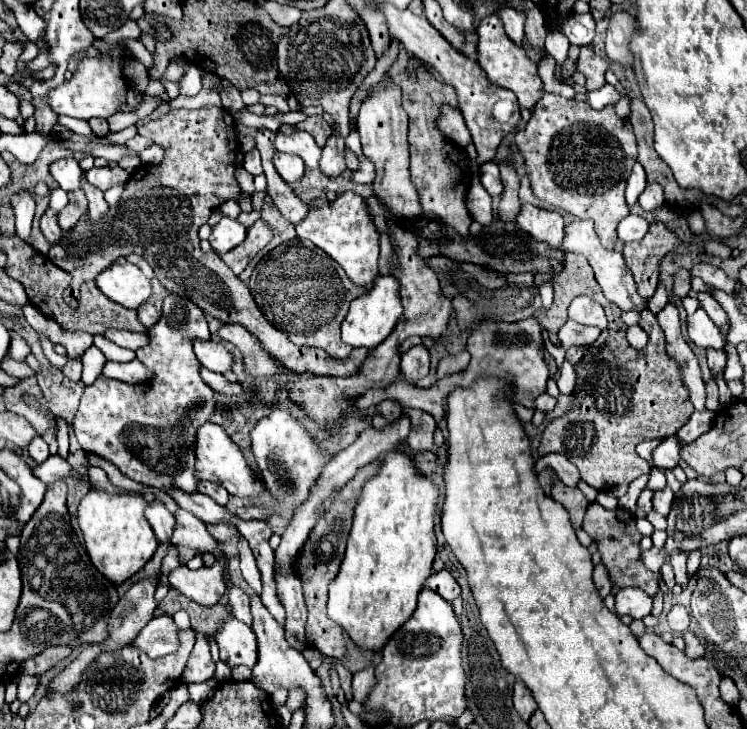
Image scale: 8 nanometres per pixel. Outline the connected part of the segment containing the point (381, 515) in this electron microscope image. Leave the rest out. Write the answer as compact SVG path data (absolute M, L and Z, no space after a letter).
M396 450L384 454L380 472L364 484L356 504L346 556L340 564L338 576L330 582L328 596L328 616L344 628L344 632L360 650L380 652L390 640L390 636L414 614L418 592L422 590L426 578L432 574L430 570L436 556L436 500L438 488L434 486L434 482L428 476L418 474L408 454Z

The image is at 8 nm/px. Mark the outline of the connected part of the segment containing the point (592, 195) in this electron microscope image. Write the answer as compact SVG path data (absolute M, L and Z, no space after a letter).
M546 94L534 106L532 118L528 120L526 128L518 130L518 150L526 158L526 170L534 194L542 202L548 202L556 208L570 212L574 218L594 220L598 238L602 246L608 250L612 250L618 240L616 234L618 222L630 214L628 204L624 200L624 188L630 170L636 162L636 136L632 132L632 126L630 128L628 126L630 122L614 112L614 104L608 104L602 110L594 110L588 102L568 100L560 94Z

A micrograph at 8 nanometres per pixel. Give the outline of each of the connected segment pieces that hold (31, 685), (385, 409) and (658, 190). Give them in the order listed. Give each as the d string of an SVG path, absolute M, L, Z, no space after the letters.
M22 674L20 680L18 680L18 700L20 702L28 702L34 696L36 688L38 688L38 678Z
M394 400L380 402L378 408L380 408L380 414L382 414L388 422L394 422L394 420L398 420L398 418L402 416L402 406L400 406L398 402L394 402Z
M648 184L648 186L644 188L644 192L640 194L640 198L638 198L638 204L640 204L646 212L652 212L654 208L662 206L662 204L664 204L662 186L658 186L658 184Z

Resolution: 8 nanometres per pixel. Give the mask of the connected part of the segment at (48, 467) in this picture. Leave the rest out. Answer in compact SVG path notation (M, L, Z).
M50 456L46 462L42 462L40 466L34 468L34 474L36 474L42 482L46 482L46 484L52 484L52 482L56 482L56 480L60 480L60 478L68 478L68 476L80 478L78 472L76 472L66 460L62 460L60 456Z

